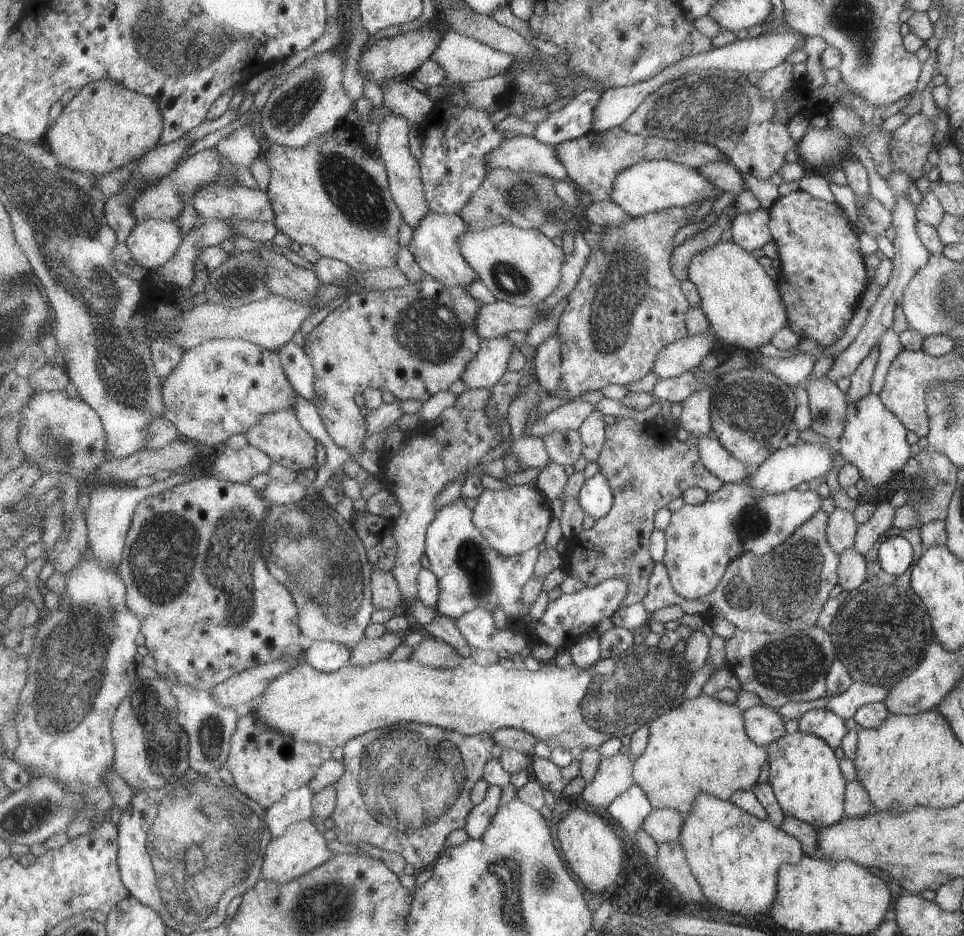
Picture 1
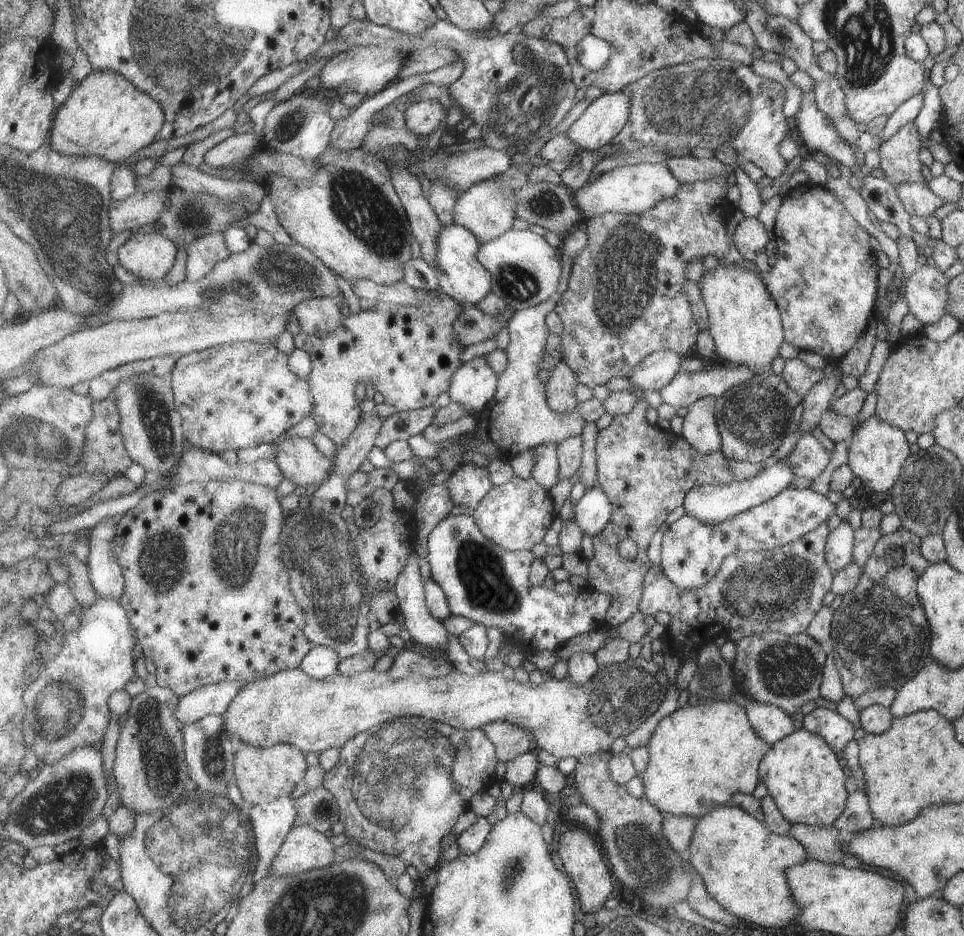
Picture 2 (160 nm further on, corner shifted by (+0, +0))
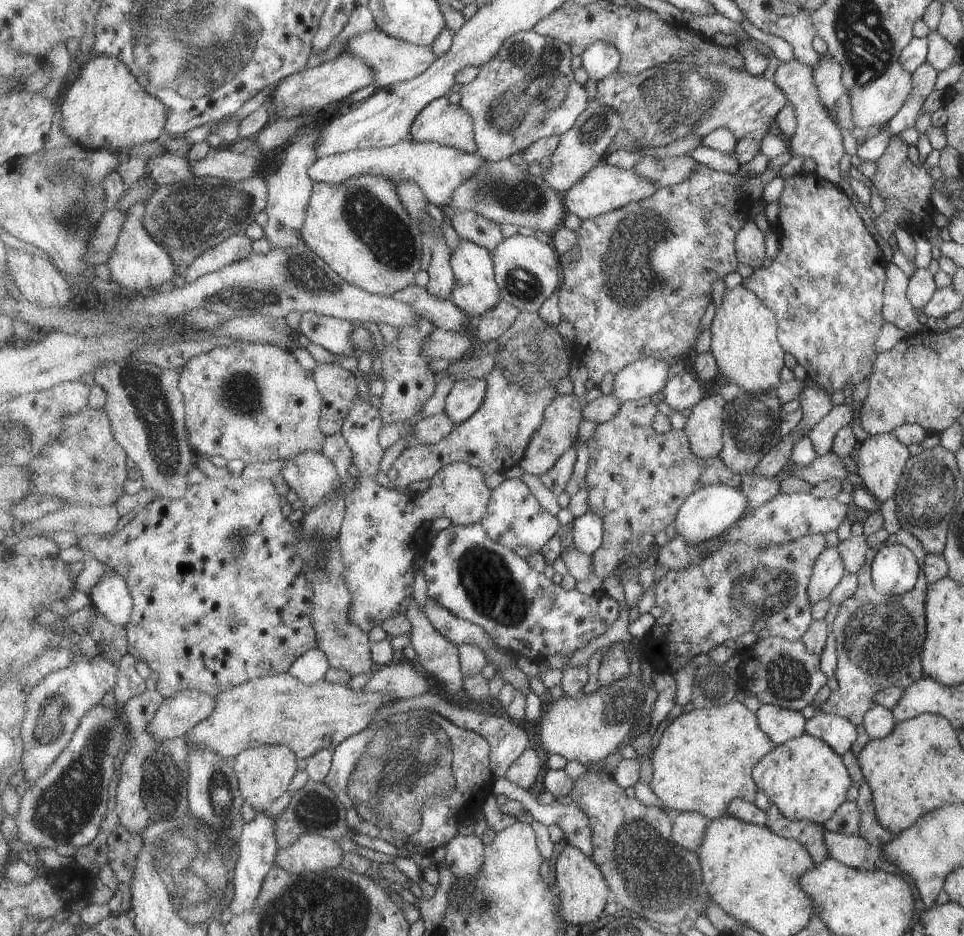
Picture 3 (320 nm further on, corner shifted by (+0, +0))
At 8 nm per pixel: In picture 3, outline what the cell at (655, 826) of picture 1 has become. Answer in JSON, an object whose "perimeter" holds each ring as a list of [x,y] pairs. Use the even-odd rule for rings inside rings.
{"perimeter":[[[682,811],[674,818],[672,838],[682,849],[698,853],[711,820],[703,814]]]}

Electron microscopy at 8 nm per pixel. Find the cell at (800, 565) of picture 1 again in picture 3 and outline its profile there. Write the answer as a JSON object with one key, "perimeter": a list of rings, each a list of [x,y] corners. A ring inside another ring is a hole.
{"perimeter":[[[820,533],[801,536],[792,542],[764,549],[725,542],[699,566],[679,572],[667,572],[655,582],[655,603],[664,613],[657,619],[655,629],[644,640],[642,658],[651,664],[653,671],[671,676],[677,682],[677,704],[685,706],[687,702],[692,702],[694,672],[686,663],[701,653],[711,653],[717,645],[722,646],[725,640],[735,640],[737,636],[751,632],[758,638],[771,636],[789,641],[801,639],[812,623],[812,605],[807,598],[809,578],[813,564],[825,546],[824,535]]]}

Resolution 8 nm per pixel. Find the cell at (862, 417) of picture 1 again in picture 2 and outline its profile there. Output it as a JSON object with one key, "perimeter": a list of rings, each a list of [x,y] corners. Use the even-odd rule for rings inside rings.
{"perimeter":[[[873,414],[854,428],[849,441],[846,465],[852,469],[854,476],[874,493],[890,489],[900,476],[904,460],[910,455],[904,432],[879,420]]]}

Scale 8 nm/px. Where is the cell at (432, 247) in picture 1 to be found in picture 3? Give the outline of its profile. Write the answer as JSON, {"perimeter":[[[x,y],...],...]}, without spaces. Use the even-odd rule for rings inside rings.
{"perimeter":[[[459,237],[459,242],[452,250],[451,265],[455,274],[455,290],[451,294],[451,302],[465,314],[478,320],[485,312],[497,307],[502,300],[501,288],[496,282],[496,269],[492,254],[471,240]]]}

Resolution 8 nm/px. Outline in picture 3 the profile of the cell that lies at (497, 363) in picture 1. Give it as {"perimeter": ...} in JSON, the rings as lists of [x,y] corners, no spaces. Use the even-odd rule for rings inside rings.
{"perimeter":[[[467,376],[457,380],[453,390],[446,396],[444,412],[447,412],[455,425],[465,423],[483,406],[488,388],[487,378]]]}

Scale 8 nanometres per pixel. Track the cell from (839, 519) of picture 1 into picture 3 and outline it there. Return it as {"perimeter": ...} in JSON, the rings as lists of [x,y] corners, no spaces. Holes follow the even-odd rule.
{"perimeter":[[[825,546],[813,564],[807,586],[807,598],[811,605],[827,598],[844,574],[845,568],[837,546]]]}

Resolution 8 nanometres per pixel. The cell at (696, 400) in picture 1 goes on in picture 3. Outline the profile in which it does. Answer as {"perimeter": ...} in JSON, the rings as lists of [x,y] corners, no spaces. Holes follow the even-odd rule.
{"perimeter":[[[722,393],[707,396],[694,407],[684,431],[688,433],[692,452],[702,458],[720,456],[724,448],[724,413],[726,399]]]}

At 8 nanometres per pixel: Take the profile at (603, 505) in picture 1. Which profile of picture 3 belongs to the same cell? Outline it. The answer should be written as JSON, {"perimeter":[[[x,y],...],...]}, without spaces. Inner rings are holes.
{"perimeter":[[[589,508],[583,516],[574,519],[573,526],[574,545],[581,552],[587,552],[592,556],[601,548],[604,542],[605,520],[597,512]]]}

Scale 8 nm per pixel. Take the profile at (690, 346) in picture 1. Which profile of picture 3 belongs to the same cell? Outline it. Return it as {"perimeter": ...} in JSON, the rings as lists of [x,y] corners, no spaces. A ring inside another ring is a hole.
{"perimeter":[[[655,356],[633,362],[614,376],[611,395],[621,398],[623,403],[655,396],[665,390],[665,386],[671,380],[670,366],[665,360]]]}

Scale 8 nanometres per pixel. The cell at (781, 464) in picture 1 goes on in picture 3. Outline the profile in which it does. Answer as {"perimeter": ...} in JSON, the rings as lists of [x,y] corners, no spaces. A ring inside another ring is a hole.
{"perimeter":[[[709,484],[689,496],[678,513],[676,533],[683,534],[689,544],[699,544],[709,538],[721,535],[725,530],[740,520],[743,511],[747,508],[747,496],[740,488],[732,488],[725,484]]]}

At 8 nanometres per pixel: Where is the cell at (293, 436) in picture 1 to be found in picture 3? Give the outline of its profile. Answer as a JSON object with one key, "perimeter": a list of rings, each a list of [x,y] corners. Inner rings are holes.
{"perimeter":[[[301,452],[284,461],[281,475],[304,501],[304,516],[313,512],[339,486],[339,474],[333,460],[322,452]]]}

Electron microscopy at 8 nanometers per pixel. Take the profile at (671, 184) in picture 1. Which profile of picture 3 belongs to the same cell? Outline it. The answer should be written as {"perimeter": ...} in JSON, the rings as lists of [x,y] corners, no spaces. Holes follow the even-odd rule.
{"perimeter":[[[600,161],[580,182],[577,182],[564,196],[564,202],[572,213],[582,221],[596,218],[619,210],[632,203],[647,200],[655,195],[659,188],[647,176],[641,176],[635,168],[625,169]]]}

